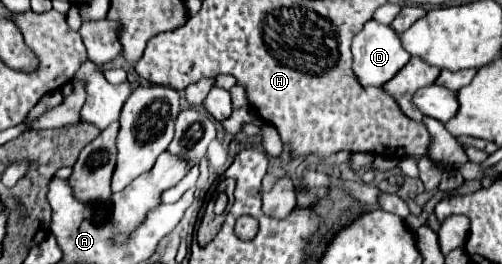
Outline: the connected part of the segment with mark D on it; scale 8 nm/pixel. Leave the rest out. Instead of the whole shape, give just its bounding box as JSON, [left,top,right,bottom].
[352,21,410,87]

